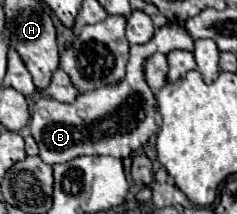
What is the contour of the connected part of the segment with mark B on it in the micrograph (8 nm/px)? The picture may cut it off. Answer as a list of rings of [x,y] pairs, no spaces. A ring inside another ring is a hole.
[[[162,26],[156,30],[150,42],[140,46],[130,46],[130,58],[126,66],[126,76],[118,86],[102,86],[90,94],[78,96],[72,104],[58,102],[54,98],[40,98],[34,104],[30,118],[30,132],[40,148],[40,158],[54,166],[68,162],[84,154],[108,154],[114,158],[126,158],[134,150],[142,148],[152,134],[156,134],[156,98],[150,92],[144,74],[142,62],[154,54],[168,54],[172,50],[194,50],[194,40],[180,26]]]

